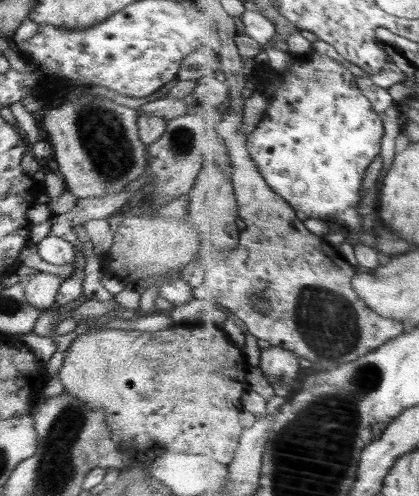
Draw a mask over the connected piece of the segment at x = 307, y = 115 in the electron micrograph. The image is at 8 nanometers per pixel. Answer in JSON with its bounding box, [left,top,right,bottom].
[248,50,386,233]

